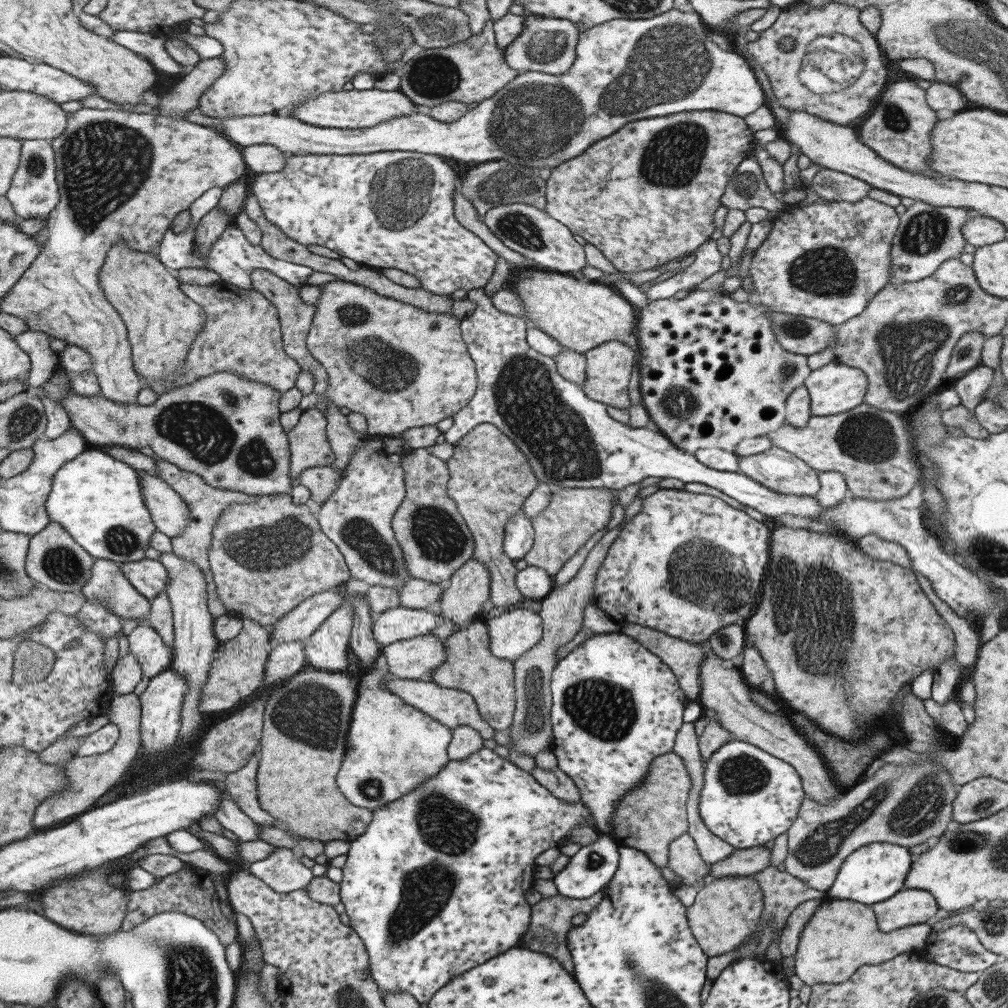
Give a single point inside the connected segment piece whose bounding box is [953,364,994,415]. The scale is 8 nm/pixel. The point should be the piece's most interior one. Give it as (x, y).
(969, 388)

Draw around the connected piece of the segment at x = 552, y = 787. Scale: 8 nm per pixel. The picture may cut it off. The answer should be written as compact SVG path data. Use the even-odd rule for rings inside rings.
M534 766L530 772L531 777L546 790L549 790L555 798L562 799L567 803L580 801L580 791L573 781L557 766L550 770L540 769Z

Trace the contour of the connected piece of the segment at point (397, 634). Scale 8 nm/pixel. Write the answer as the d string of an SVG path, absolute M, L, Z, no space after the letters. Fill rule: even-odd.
M391 607L371 616L371 634L382 646L395 641L428 634L443 618L423 609Z

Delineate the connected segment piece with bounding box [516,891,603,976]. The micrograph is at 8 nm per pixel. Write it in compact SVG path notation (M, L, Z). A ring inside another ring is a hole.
M597 891L595 894L584 899L570 899L563 895L551 897L542 897L534 906L530 906L529 927L523 934L523 937L517 941L519 948L527 948L531 952L539 952L552 956L557 962L560 962L561 968L573 976L573 963L567 949L567 932L571 930L571 918L577 914L589 914L591 909L596 908L603 897L603 891Z

